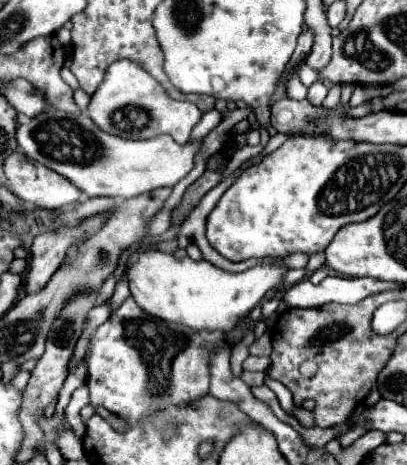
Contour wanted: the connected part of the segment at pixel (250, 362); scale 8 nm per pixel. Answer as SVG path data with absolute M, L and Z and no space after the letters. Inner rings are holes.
M248 355L248 359L244 361L244 369L248 369L248 371L264 371L268 367L270 367L270 357Z

